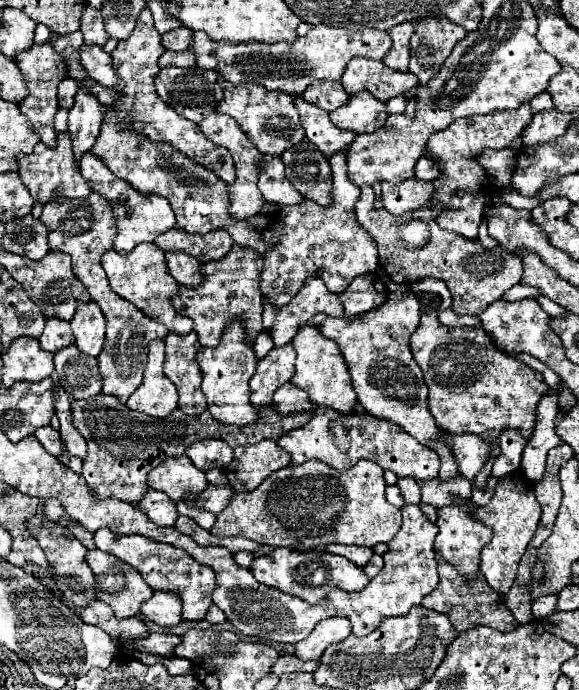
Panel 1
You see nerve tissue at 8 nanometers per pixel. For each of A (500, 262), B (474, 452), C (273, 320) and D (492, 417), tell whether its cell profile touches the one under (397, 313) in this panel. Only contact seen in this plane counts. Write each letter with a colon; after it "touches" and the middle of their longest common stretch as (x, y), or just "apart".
A: touches (397, 282)
B: touches (454, 455)
C: touches (337, 316)
D: touches (424, 379)

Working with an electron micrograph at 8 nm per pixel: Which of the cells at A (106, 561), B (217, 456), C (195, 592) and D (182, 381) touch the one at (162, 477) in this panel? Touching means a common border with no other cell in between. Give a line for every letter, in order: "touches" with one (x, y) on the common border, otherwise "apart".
A: apart
B: touches (193, 463)
C: apart
D: apart

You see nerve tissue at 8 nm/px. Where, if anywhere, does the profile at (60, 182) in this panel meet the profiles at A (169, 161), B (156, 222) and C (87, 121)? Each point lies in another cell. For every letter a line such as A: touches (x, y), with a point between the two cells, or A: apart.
A: apart
B: touches (84, 176)
C: touches (71, 146)

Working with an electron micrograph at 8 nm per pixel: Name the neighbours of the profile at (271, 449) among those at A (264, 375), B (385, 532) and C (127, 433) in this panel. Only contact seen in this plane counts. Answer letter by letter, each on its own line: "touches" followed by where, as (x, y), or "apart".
A: apart
B: touches (263, 481)
C: touches (256, 442)

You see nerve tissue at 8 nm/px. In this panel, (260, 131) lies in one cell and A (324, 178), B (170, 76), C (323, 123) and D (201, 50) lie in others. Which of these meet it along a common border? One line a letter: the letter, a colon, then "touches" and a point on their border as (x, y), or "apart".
A: touches (290, 147)
B: touches (223, 94)
C: touches (299, 116)
D: touches (255, 82)

